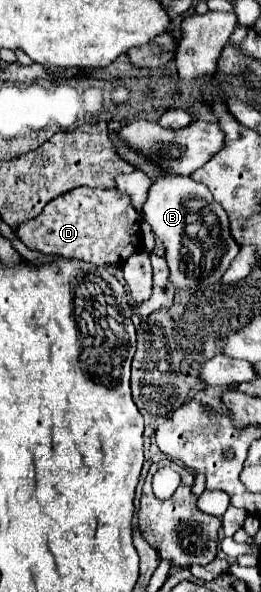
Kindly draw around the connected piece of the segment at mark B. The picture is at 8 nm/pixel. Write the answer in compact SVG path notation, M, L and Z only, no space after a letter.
M165 175L157 179L143 205L143 219L165 245L169 281L177 291L195 291L217 283L239 253L239 247L229 233L225 211L213 201L209 189L191 177Z

